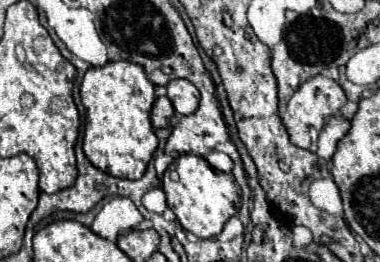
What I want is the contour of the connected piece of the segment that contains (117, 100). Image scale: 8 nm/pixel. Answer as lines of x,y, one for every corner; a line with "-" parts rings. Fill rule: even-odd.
109,61
103,67
91,67
81,83
81,101
87,111
83,141
87,159
113,177
143,177
157,149
157,135
151,125
155,85
149,81
145,69
131,61

